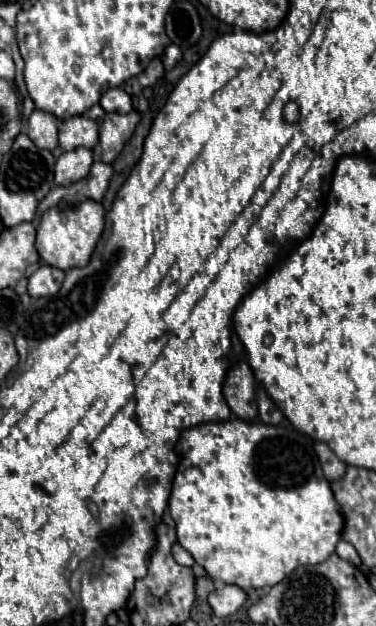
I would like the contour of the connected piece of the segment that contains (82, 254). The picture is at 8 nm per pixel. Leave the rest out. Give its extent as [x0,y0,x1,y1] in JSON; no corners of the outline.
[36,201,104,271]

